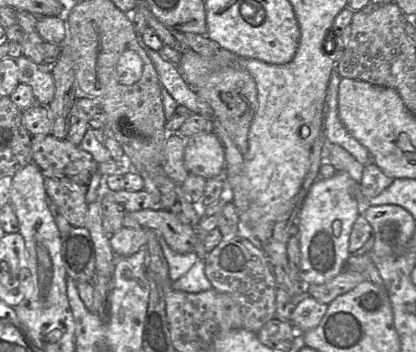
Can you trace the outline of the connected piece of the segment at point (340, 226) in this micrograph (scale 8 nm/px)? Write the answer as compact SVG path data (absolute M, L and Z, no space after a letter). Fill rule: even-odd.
M337 171L328 179L317 179L311 185L302 204L298 221L300 277L304 285L326 283L345 269L349 257L350 233L359 215L357 187L360 187L360 184L345 171Z

